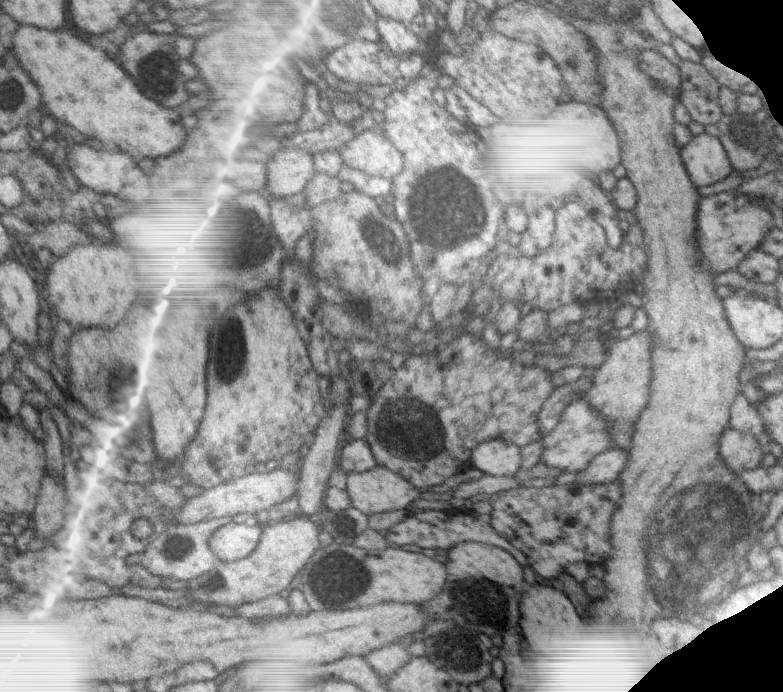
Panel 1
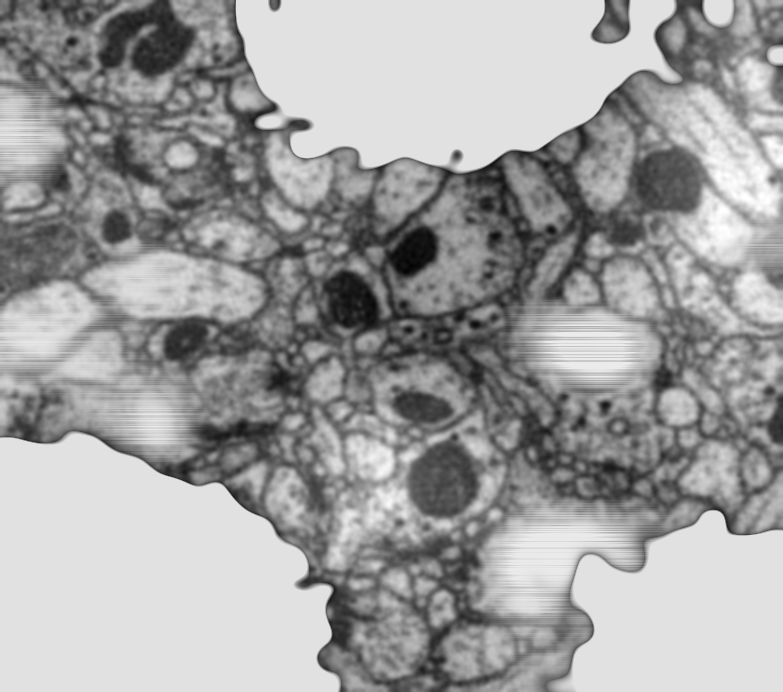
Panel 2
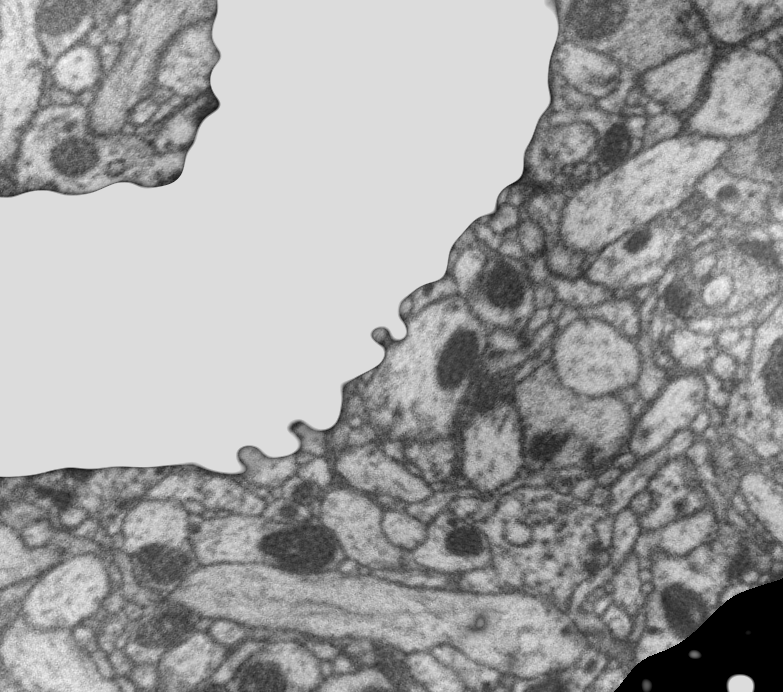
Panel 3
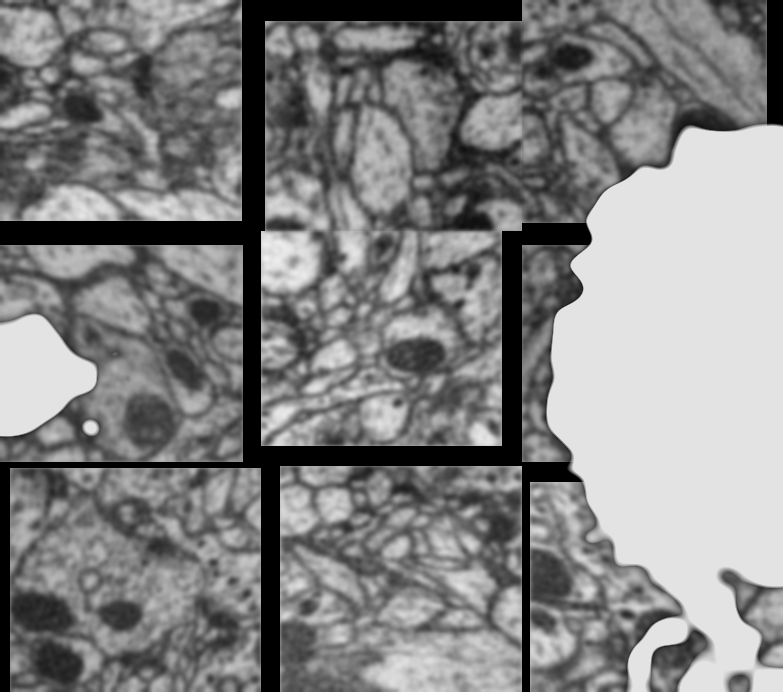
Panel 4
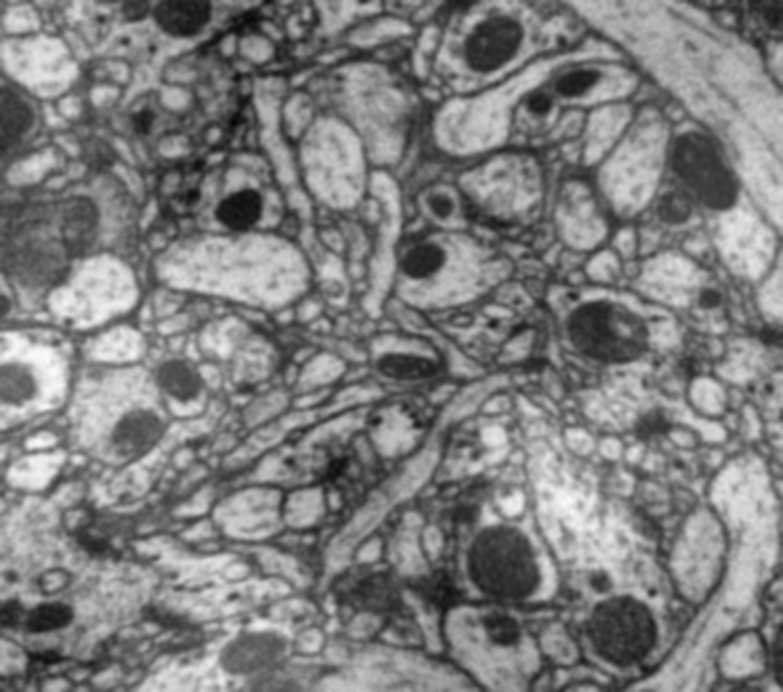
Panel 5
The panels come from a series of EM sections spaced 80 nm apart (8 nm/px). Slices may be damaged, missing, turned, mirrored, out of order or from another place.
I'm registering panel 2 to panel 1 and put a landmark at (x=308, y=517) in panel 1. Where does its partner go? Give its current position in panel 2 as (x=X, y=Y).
(x=593, y=208)

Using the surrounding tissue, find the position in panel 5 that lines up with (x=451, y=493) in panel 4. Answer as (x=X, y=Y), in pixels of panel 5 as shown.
(x=422, y=486)

